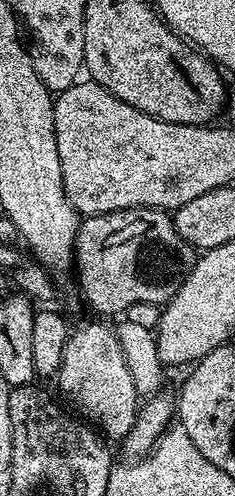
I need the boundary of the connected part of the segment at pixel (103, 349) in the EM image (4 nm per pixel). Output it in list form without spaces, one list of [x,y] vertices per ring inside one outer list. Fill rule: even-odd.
[[[95,321],[99,323],[91,323],[75,330],[68,336],[65,345],[65,352],[62,353],[62,361],[59,366],[59,372],[55,376],[56,382],[59,382],[60,389],[73,401],[74,405],[81,411],[79,412],[88,422],[91,422],[106,438],[113,438],[115,441],[121,441],[128,435],[129,430],[133,427],[133,421],[136,420],[136,413],[139,408],[139,396],[136,391],[135,383],[129,373],[127,363],[125,363],[125,357],[123,357],[123,351],[121,351],[121,345],[119,345],[116,332],[110,327],[110,329],[101,324],[104,322]]]

